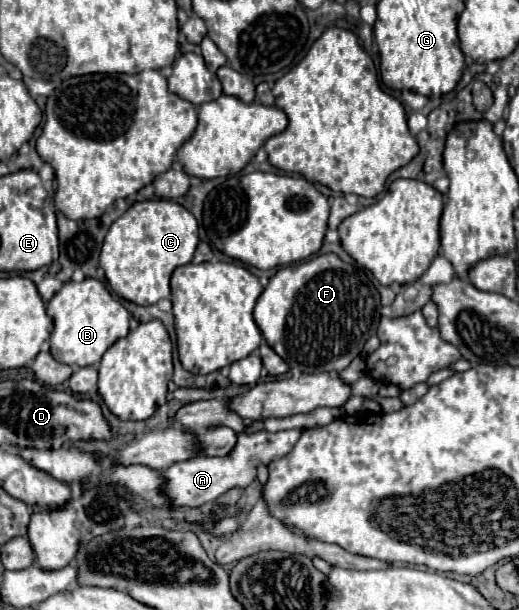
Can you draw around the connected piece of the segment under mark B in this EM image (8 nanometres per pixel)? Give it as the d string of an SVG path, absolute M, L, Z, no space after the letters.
M85 278L79 284L71 280L65 282L63 288L49 300L47 314L55 324L49 338L51 354L57 362L69 366L99 364L107 348L129 332L129 312L109 294L105 284L93 278Z

